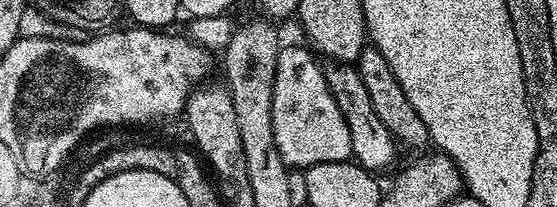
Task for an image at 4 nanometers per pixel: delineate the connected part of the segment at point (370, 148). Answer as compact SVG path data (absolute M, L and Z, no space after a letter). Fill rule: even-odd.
M329 61L324 64L323 70L327 85L335 97L335 103L339 105L347 121L347 129L351 133L352 158L370 173L387 170L397 155L399 143L393 138L387 125L383 125L383 121L379 121L378 115L375 114L375 105L371 105L367 85L363 85L363 77L359 77L356 66Z

